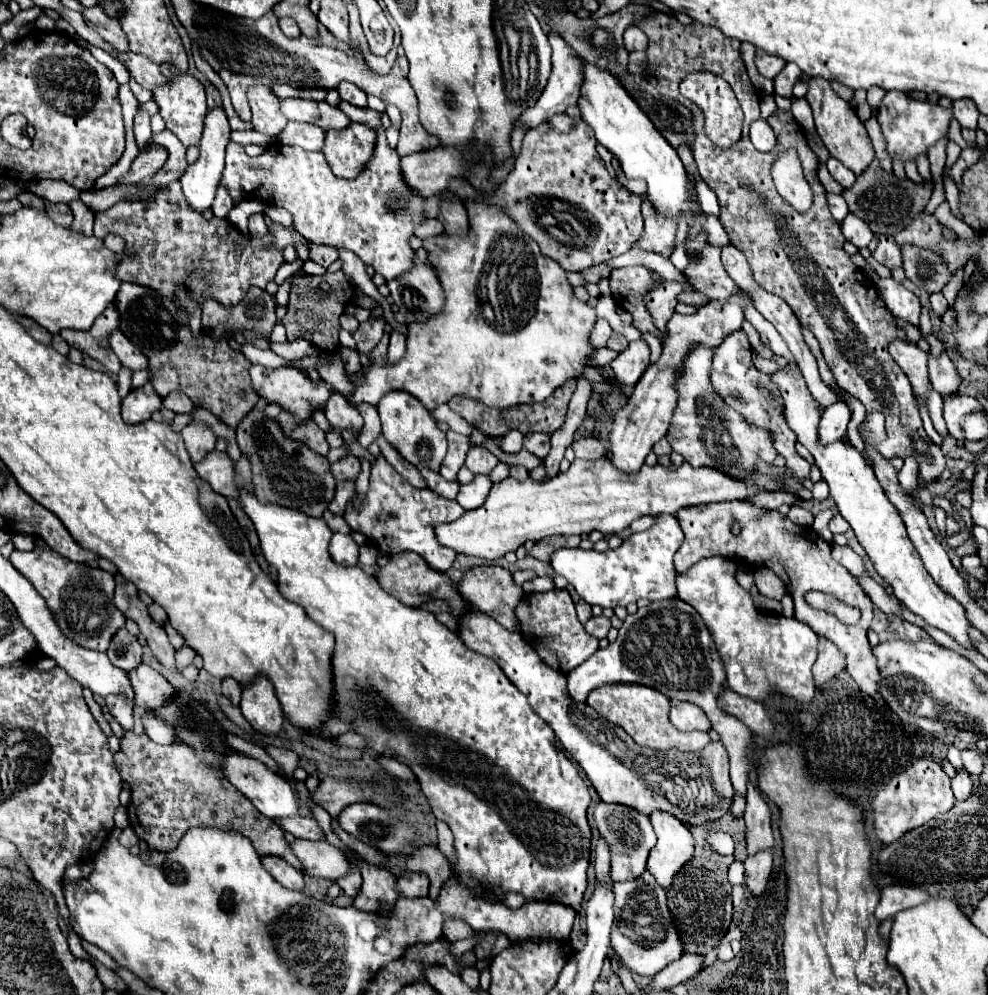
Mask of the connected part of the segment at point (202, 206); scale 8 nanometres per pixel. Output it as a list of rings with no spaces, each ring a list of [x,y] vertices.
[[[220,108],[210,110],[206,114],[206,120],[204,120],[204,134],[202,134],[202,140],[200,140],[200,158],[194,164],[190,164],[190,168],[186,168],[186,172],[180,180],[184,196],[190,204],[190,208],[194,208],[194,212],[202,214],[214,202],[216,188],[218,188],[218,182],[220,182],[222,170],[224,170],[224,150],[226,150],[228,140],[230,140],[230,126],[228,126],[226,112],[220,110]]]

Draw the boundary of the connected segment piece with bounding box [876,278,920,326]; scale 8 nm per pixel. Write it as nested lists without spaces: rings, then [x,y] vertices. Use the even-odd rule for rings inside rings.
[[[888,278],[888,280],[878,280],[878,282],[876,282],[876,288],[878,288],[882,300],[886,302],[888,310],[890,310],[894,316],[898,316],[898,318],[902,318],[902,320],[918,326],[920,300],[918,300],[918,296],[916,296],[914,292],[906,290],[900,282],[896,282],[896,280],[892,280],[892,278]]]

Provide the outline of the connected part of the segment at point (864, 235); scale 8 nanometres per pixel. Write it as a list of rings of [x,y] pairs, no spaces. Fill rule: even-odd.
[[[848,214],[846,218],[844,218],[844,222],[842,222],[842,234],[844,234],[844,238],[848,240],[848,242],[852,242],[858,250],[860,248],[866,248],[868,244],[870,244],[870,240],[872,240],[872,230],[870,230],[870,226],[866,224],[866,222],[862,222],[858,216],[854,216],[854,214]]]

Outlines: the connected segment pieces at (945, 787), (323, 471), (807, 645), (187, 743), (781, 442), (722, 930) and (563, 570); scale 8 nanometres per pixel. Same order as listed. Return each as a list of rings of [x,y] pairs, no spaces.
[[[928,758],[916,760],[906,772],[894,776],[890,782],[882,784],[876,790],[876,796],[872,800],[872,818],[876,836],[882,844],[896,842],[906,832],[924,826],[928,820],[948,812],[952,806],[954,794],[950,790],[950,776],[934,760]]]
[[[258,408],[250,410],[236,426],[236,440],[242,454],[250,460],[254,494],[260,502],[296,508],[308,516],[324,514],[328,502],[334,498],[336,488],[336,482],[328,470],[328,460],[324,456],[312,452],[306,444],[288,438],[282,432],[278,420],[266,418],[266,414]]]
[[[722,556],[702,558],[688,572],[678,576],[678,598],[692,604],[704,618],[706,626],[712,630],[718,654],[724,660],[730,690],[734,690],[740,696],[760,700],[760,702],[764,702],[772,694],[782,694],[786,698],[794,698],[804,704],[810,702],[814,698],[814,690],[816,690],[810,670],[818,656],[818,636],[814,634],[814,630],[810,626],[798,622],[796,618],[770,616],[770,614],[758,612],[754,608],[750,592],[744,590],[736,582],[736,568],[738,566],[732,560],[722,558]]]
[[[176,690],[176,694],[160,706],[160,718],[176,732],[178,740],[174,744],[156,744],[146,732],[136,736],[132,730],[124,730],[120,750],[114,754],[114,764],[122,780],[132,788],[128,820],[134,832],[154,850],[174,850],[180,836],[192,826],[234,828],[252,840],[260,856],[280,856],[294,868],[302,868],[284,838],[284,830],[262,816],[254,804],[228,782],[222,768],[214,766],[222,764],[230,754],[224,730],[214,714],[200,700],[192,698],[192,694],[188,704],[188,692]]]
[[[736,330],[716,348],[712,380],[714,380],[714,388],[718,388],[718,394],[724,396],[724,400],[726,400],[726,404],[730,404],[730,408],[736,408],[736,412],[742,412],[742,416],[746,416],[746,420],[750,420],[750,424],[754,422],[754,424],[760,424],[762,428],[770,428],[770,432],[774,436],[776,452],[786,458],[786,468],[794,474],[794,478],[800,484],[804,484],[810,476],[810,462],[804,460],[796,452],[796,448],[794,448],[796,436],[794,436],[794,432],[790,432],[790,426],[786,424],[786,420],[782,416],[782,404],[778,404],[778,396],[774,396],[774,388],[770,388],[768,374],[762,374],[752,364],[752,344],[744,330]]]
[[[694,836],[694,840],[694,856],[674,876],[674,882],[666,894],[674,926],[684,942],[684,952],[704,956],[714,950],[716,944],[720,944],[732,922],[732,884],[728,882],[726,874],[728,866],[734,862],[734,856],[722,858],[720,854],[710,852],[706,846],[698,850],[698,836]]]
[[[660,514],[654,518],[654,524],[648,530],[630,534],[616,550],[596,552],[582,548],[558,548],[550,556],[550,564],[554,572],[564,576],[590,606],[616,608],[638,602],[640,598],[666,600],[676,596],[674,554],[682,542],[684,532],[676,516]]]

